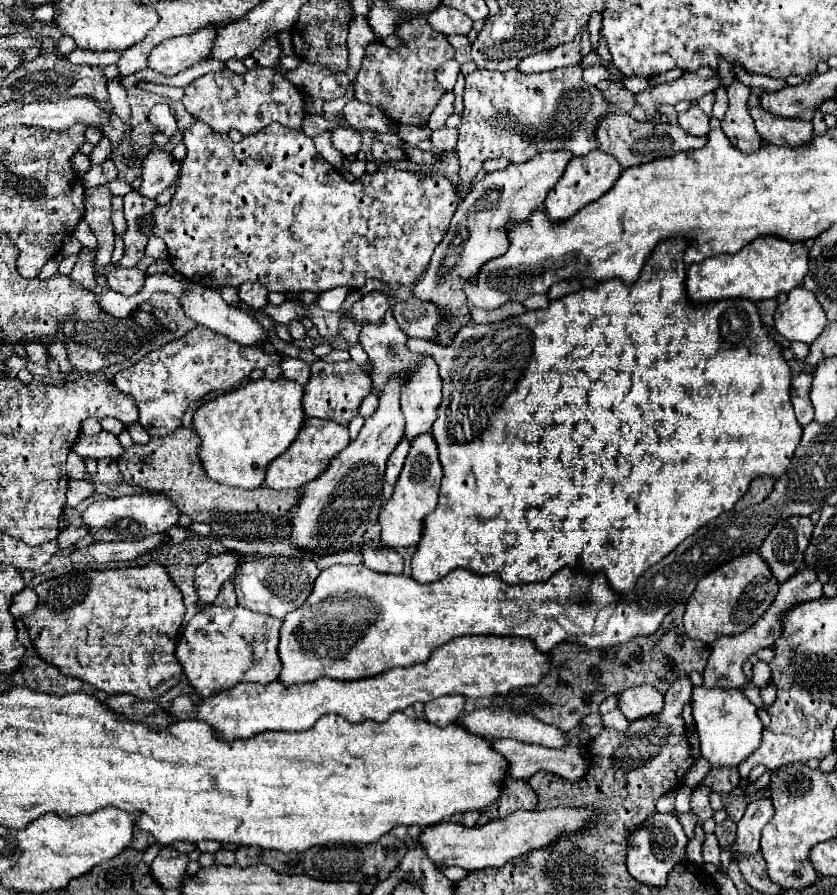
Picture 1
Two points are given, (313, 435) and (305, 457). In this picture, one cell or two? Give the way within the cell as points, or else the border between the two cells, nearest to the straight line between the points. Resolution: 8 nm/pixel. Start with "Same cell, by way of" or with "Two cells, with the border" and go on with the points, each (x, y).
Same cell, by way of (316, 447)

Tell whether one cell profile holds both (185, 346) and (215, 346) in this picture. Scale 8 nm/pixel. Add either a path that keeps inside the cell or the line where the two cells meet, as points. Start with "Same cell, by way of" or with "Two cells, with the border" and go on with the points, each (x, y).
Same cell, by way of (200, 347)

